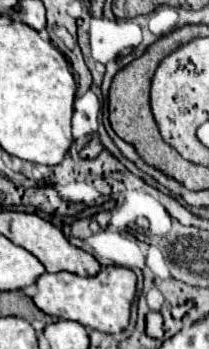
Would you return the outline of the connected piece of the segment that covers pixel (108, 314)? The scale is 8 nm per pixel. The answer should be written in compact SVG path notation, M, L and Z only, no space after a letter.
M106 267L96 277L80 277L68 271L44 273L38 283L34 303L48 315L58 319L72 319L84 327L92 327L102 333L120 333L128 327L130 307L136 297L136 275L126 267Z

